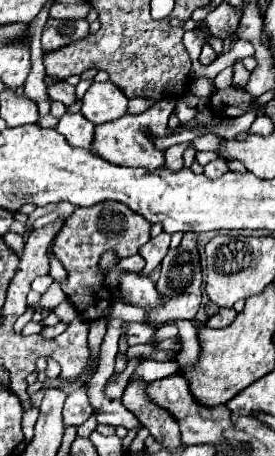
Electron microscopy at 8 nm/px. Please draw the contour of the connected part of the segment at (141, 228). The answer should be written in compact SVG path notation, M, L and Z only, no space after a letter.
M104 201L100 205L94 205L90 209L78 207L64 223L62 231L56 235L54 253L62 261L68 279L62 285L62 291L66 293L66 299L76 307L78 315L84 321L96 321L104 319L108 315L108 309L112 305L112 291L106 287L100 259L106 251L114 251L118 259L136 255L144 243L150 241L150 223L138 215L130 213L126 205L118 201Z

